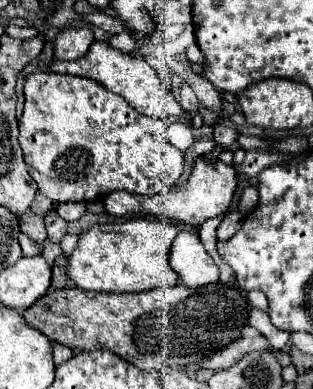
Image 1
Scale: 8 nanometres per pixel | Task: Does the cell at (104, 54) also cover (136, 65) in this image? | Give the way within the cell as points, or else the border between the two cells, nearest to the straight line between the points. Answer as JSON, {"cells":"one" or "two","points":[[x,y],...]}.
{"cells":"one","points":[[110,59]]}

